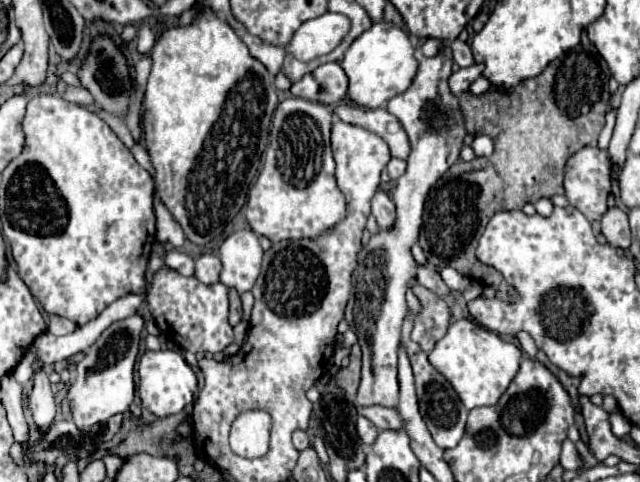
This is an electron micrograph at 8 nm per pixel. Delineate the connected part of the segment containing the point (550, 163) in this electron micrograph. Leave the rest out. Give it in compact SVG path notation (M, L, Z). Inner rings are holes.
M584 38L584 48L576 48L572 50L572 56L564 56L550 62L542 74L538 74L536 78L528 78L514 88L494 88L480 96L474 96L468 90L460 94L460 106L462 112L466 114L466 124L474 124L474 134L488 134L496 146L494 146L494 156L482 156L470 162L462 162L462 160L456 162L432 188L426 200L428 210L424 210L424 224L420 232L420 246L430 266L436 268L452 266L462 276L482 280L496 290L498 298L506 302L518 298L518 292L514 292L504 282L504 276L498 270L488 268L476 258L474 252L478 238L486 228L488 218L494 216L498 210L520 210L526 202L534 204L540 198L552 198L554 194L564 194L562 180L564 180L566 160L584 146L596 146L598 134L604 126L604 116L610 100L608 78L610 78L610 70L604 58L594 50L588 38Z

